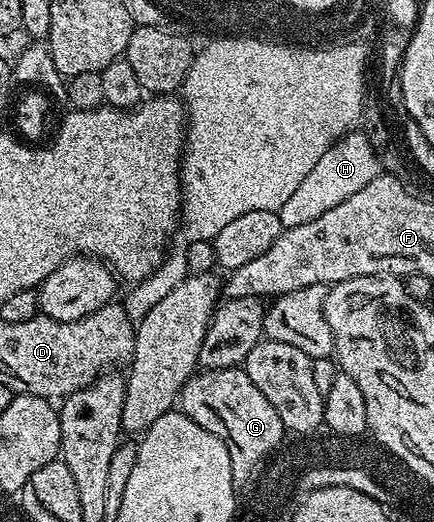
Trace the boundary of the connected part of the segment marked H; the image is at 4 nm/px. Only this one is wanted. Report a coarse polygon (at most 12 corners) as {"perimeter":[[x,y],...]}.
{"perimeter":[[349,131],[279,209],[283,228],[311,223],[379,177],[380,157]]}

